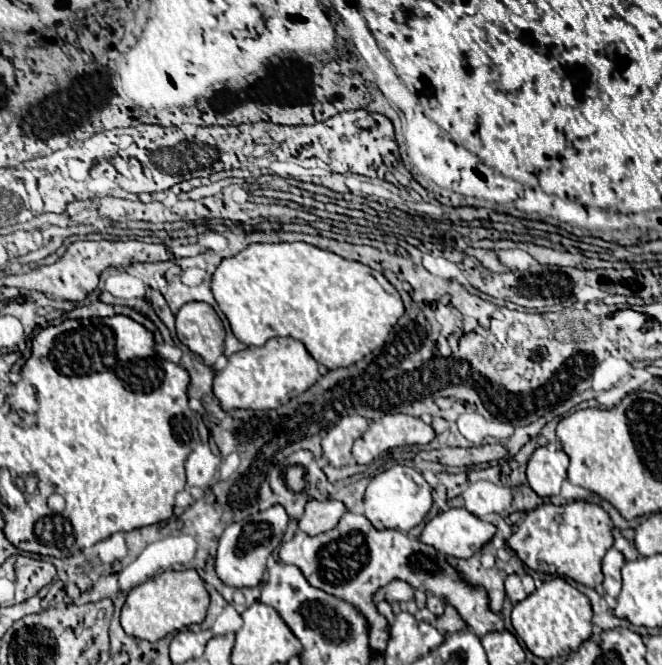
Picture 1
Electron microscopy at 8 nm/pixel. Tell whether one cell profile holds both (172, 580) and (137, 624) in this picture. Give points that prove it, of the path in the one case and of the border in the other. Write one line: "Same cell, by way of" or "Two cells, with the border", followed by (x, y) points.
Same cell, by way of (152, 603)

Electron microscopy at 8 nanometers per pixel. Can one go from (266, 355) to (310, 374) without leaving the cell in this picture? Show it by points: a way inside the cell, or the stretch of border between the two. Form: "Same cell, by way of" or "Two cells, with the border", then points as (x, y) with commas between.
Same cell, by way of (275, 355)

